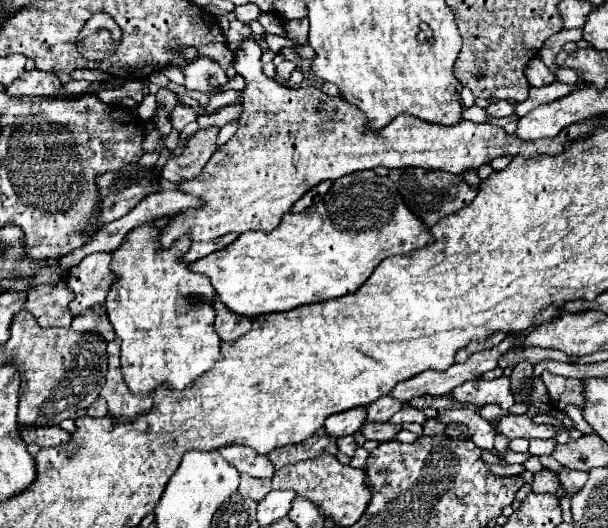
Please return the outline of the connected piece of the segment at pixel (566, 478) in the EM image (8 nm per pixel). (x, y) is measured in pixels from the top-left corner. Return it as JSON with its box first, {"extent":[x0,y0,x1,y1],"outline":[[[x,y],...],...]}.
{"extent":[559,468,587,498],"outline":[[[561,468],[559,480],[561,480],[563,488],[565,488],[565,496],[571,498],[573,494],[577,494],[577,490],[581,490],[581,486],[585,484],[585,478],[587,478],[587,472],[571,470],[571,468]]]}

